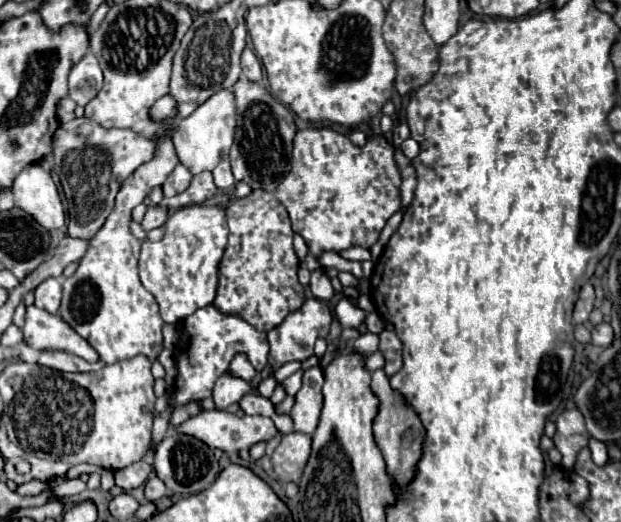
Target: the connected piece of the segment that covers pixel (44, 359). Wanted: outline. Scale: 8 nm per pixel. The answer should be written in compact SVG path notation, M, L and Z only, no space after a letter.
M41 351L39 355L39 365L45 365L45 367L51 367L55 371L91 371L93 365L87 363L85 359L73 355L73 353L67 353L67 351Z

